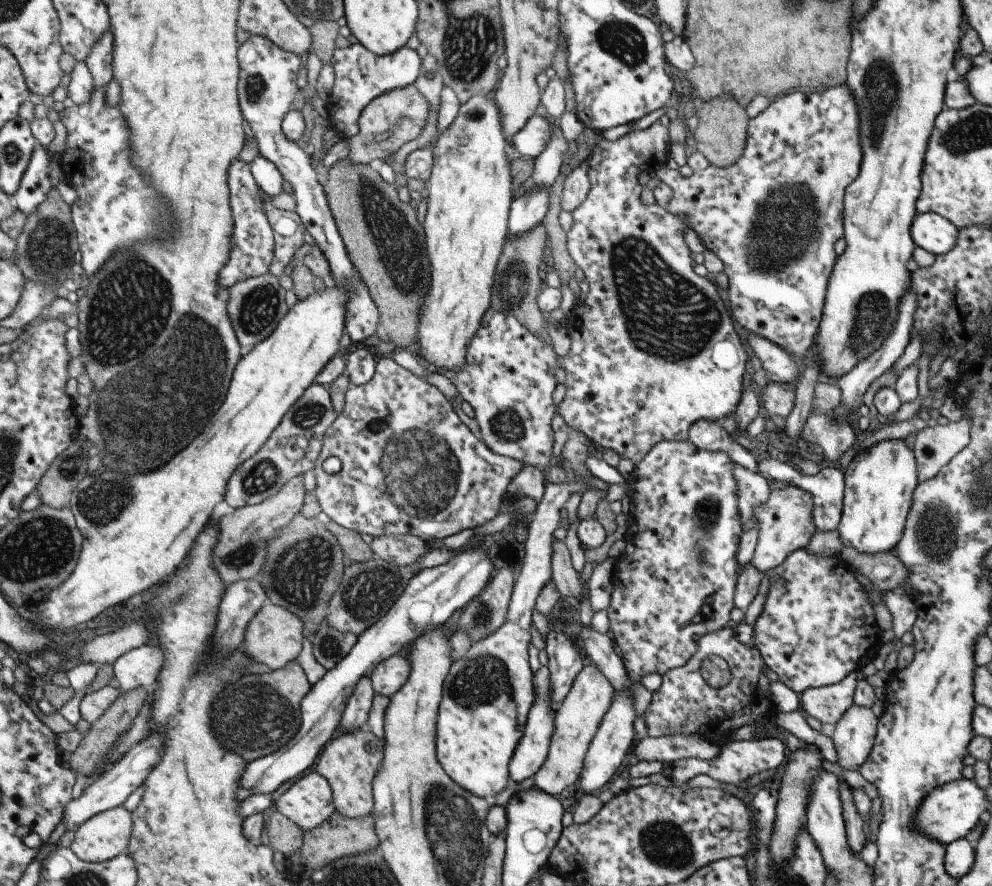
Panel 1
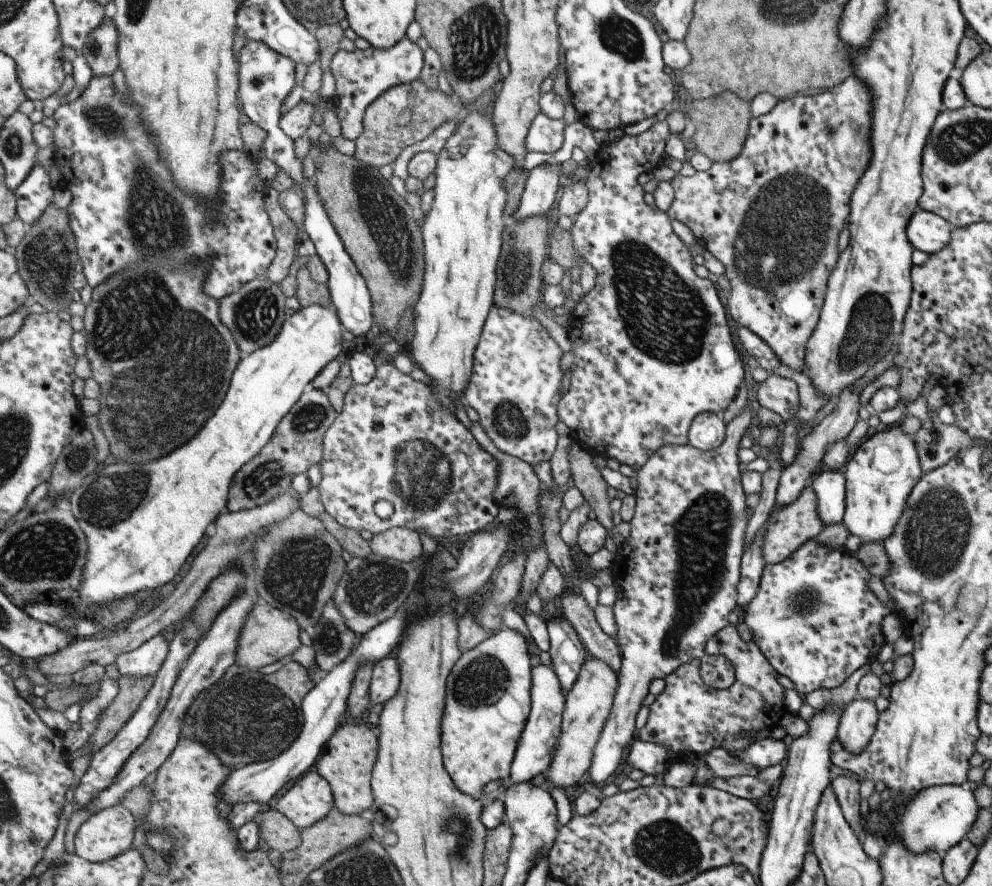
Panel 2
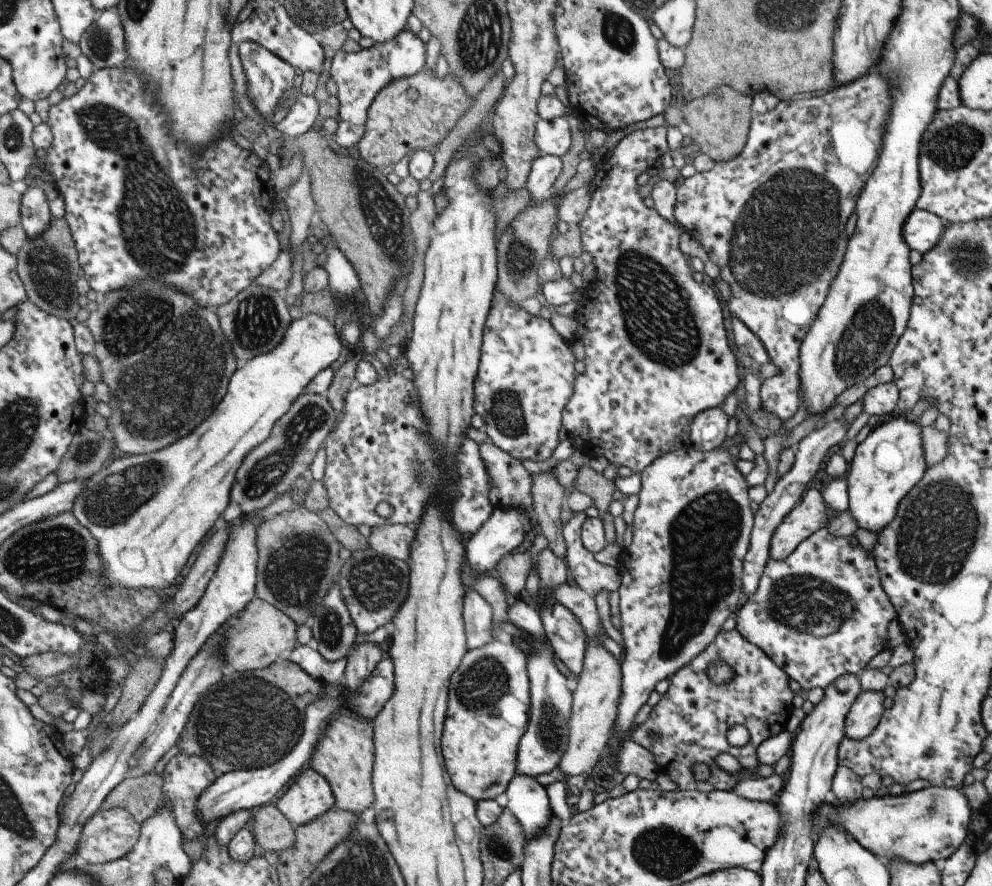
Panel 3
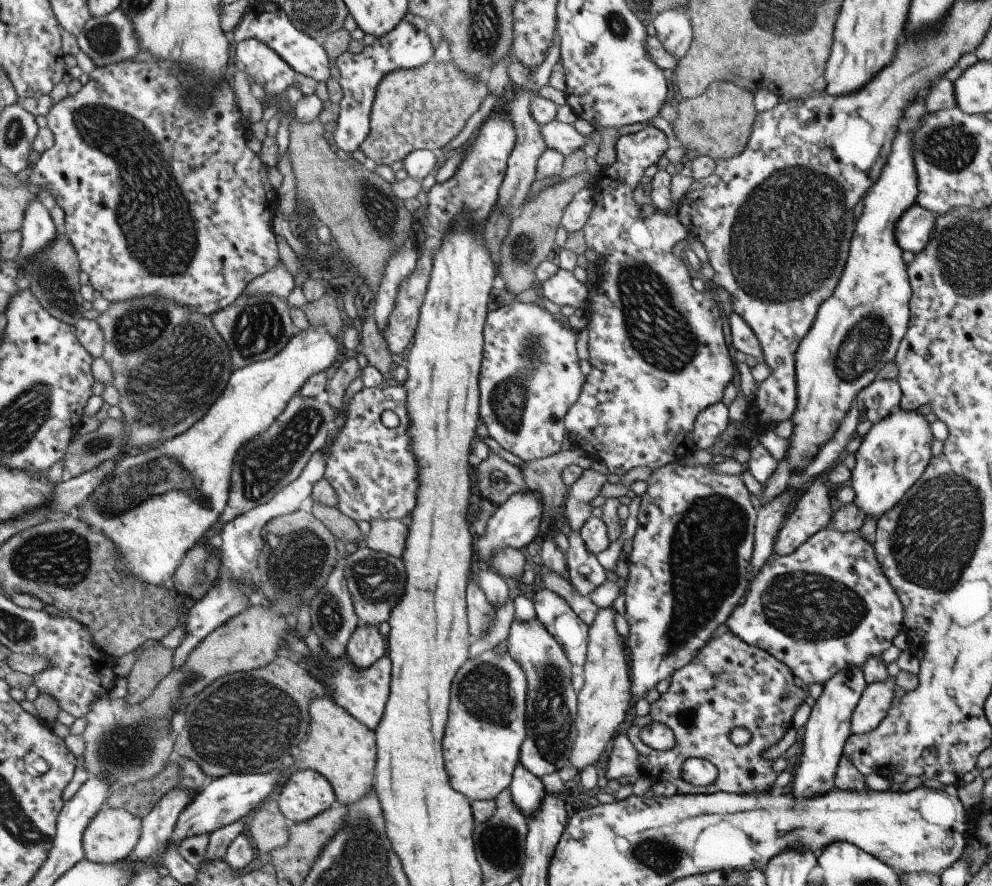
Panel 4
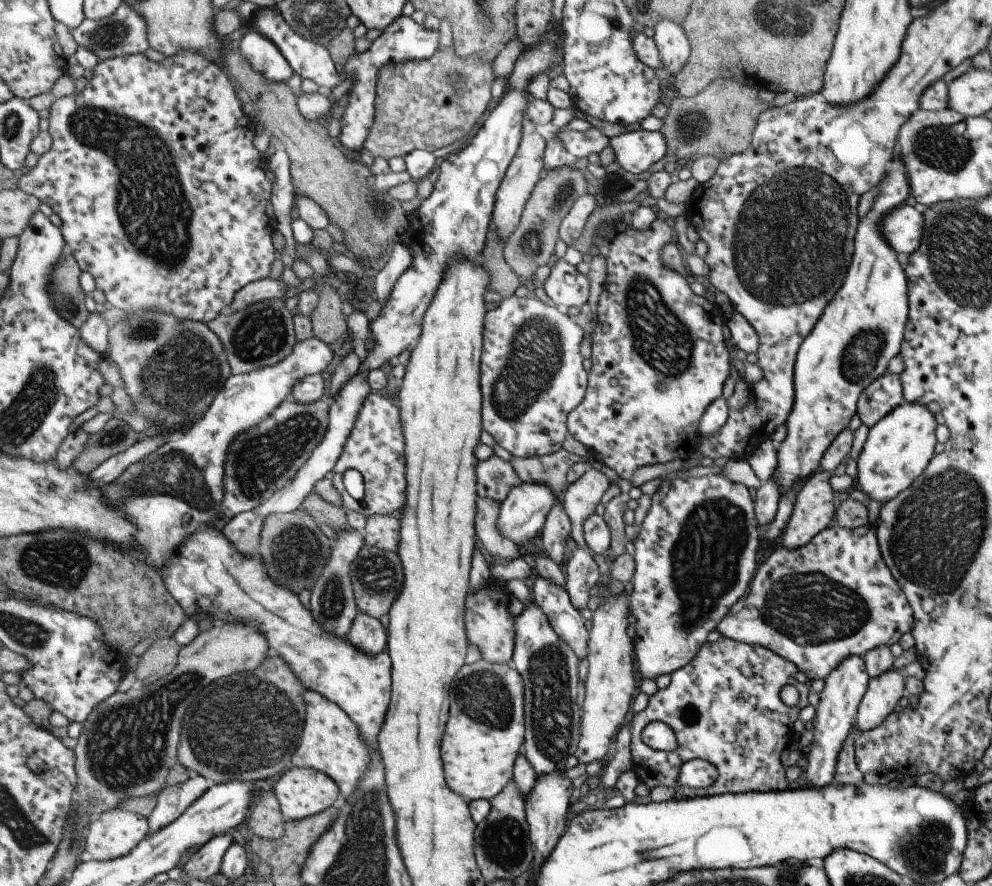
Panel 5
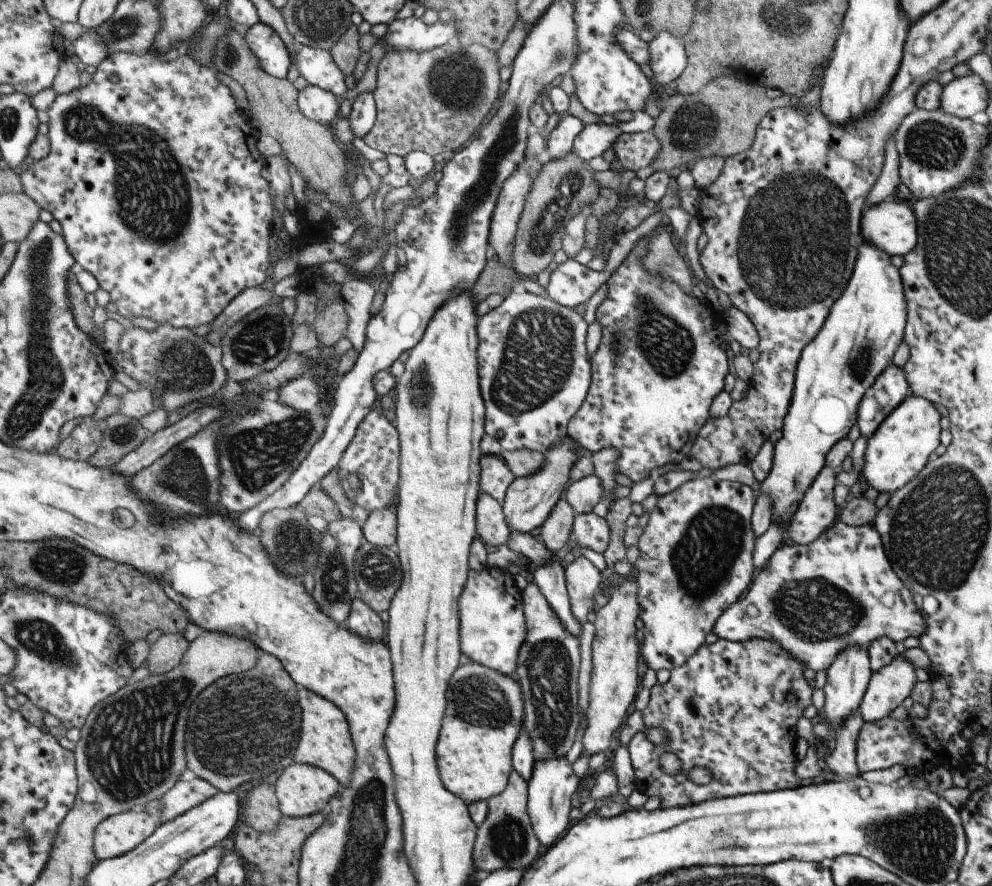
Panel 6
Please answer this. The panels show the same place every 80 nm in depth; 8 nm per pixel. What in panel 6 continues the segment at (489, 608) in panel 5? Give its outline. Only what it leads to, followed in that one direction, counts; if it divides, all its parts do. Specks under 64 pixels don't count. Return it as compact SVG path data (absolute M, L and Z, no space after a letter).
M488 566L483 570L471 569L463 602L459 602L459 610L463 610L463 654L477 664L517 680L519 653L528 635L519 579L507 569Z

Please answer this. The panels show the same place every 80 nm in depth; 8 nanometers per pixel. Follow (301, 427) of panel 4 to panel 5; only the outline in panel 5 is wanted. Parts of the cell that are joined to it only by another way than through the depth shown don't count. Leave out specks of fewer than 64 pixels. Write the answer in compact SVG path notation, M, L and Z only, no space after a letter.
M293 398L285 399L260 425L244 430L235 437L235 442L229 446L226 458L226 488L227 498L223 502L223 512L227 516L237 516L245 511L253 510L267 502L277 491L287 486L287 483L303 465L311 458L314 450L326 437L329 426L330 406L327 402L317 401L304 405Z

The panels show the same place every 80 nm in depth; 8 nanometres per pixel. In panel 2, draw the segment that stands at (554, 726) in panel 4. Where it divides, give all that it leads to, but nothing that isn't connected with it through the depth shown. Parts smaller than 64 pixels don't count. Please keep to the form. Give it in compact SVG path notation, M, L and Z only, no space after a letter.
M539 663L534 666L532 682L532 711L512 764L513 784L533 780L539 774L546 775L551 770L562 735L567 697L558 674L553 666Z

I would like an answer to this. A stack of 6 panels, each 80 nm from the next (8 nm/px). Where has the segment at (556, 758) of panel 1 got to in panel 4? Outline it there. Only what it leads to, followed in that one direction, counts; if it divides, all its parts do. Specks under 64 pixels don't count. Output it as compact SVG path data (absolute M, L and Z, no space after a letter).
M613 606L599 609L590 626L588 659L581 673L584 685L578 694L577 740L570 758L571 765L579 772L587 766L596 765L607 748L607 742L615 734L617 726L625 720L625 710L629 704L630 670L627 670L623 646L619 634L615 632Z

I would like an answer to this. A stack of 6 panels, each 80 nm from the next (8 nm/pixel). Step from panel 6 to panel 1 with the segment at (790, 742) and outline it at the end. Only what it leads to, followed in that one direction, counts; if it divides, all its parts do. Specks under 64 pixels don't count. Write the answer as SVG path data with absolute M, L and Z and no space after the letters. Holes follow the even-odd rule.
M733 625L704 634L697 643L698 648L689 660L662 674L661 686L650 694L649 704L642 715L647 737L692 735L721 748L731 741L729 736L742 725L749 725L760 719L775 719L777 710L770 707L772 694L769 690L770 681L764 672L766 664L753 645L742 644L735 639ZM709 654L716 654L727 663L731 680L723 688L711 688L701 680L701 660Z

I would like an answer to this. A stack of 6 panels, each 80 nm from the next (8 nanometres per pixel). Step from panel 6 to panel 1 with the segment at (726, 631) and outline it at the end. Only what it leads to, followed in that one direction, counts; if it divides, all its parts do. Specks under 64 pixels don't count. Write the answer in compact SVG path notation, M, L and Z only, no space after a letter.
M803 547L763 574L769 578L769 588L761 612L751 625L752 645L759 651L766 668L775 672L780 682L798 695L805 689L834 685L851 671L859 671L875 660L884 644L883 631L876 623L871 601L853 573L840 555L817 556Z

